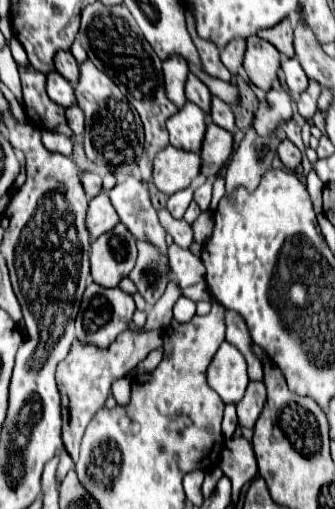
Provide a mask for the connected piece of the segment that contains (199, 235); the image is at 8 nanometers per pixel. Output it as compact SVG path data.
M209 210L201 212L199 218L193 222L193 232L195 232L195 242L199 246L203 246L207 238L213 234L213 214Z

